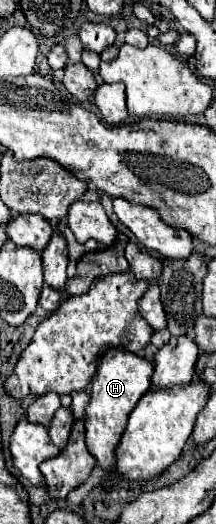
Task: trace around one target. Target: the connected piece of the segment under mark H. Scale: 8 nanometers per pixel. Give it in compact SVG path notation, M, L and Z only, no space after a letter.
M110 349L104 353L98 371L90 383L90 403L86 407L86 445L96 465L106 473L116 471L116 447L122 439L128 415L140 401L140 397L150 389L154 365L124 349Z

